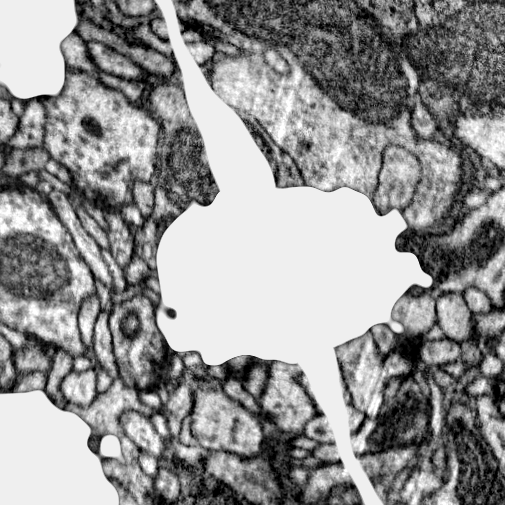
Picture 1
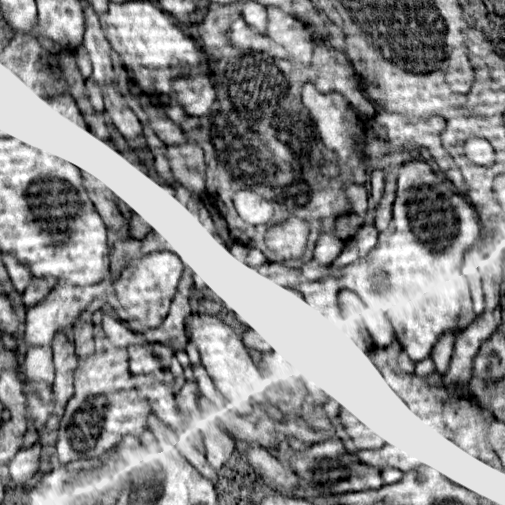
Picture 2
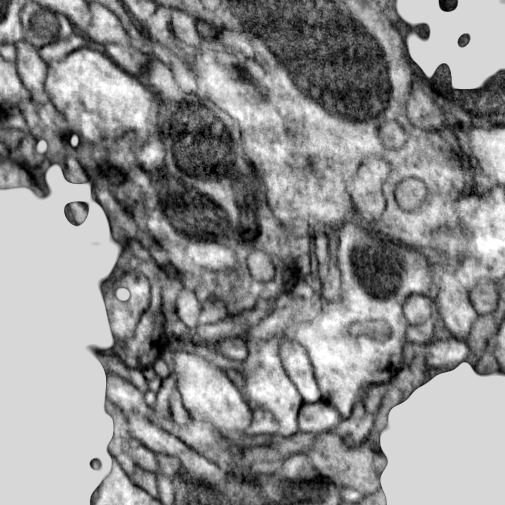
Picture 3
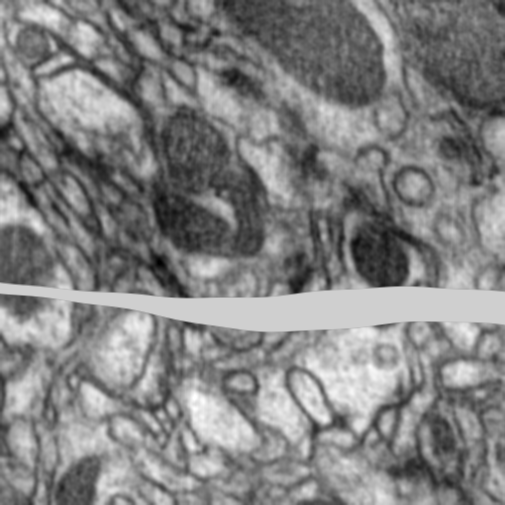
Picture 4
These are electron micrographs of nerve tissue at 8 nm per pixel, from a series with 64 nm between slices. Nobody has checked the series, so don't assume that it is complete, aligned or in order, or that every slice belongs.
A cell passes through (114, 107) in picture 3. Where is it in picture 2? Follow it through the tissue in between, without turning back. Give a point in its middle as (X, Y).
(153, 50)

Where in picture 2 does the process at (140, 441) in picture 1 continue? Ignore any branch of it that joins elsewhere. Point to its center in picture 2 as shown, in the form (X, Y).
(142, 363)

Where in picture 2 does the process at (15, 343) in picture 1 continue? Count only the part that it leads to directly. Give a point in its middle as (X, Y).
(20, 277)

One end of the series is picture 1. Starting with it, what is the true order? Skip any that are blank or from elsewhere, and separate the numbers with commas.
1, 3, 4, 2

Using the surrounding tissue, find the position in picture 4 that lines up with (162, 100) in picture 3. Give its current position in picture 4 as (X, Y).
(155, 116)

